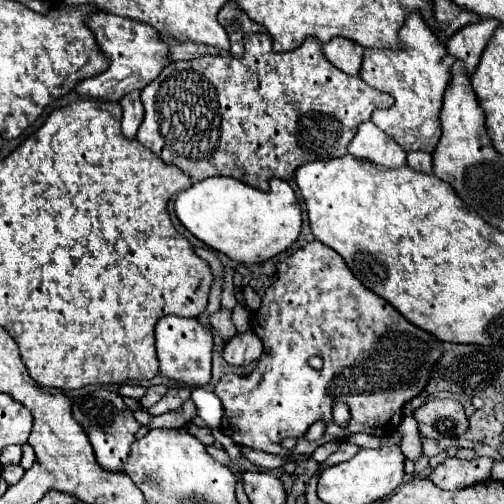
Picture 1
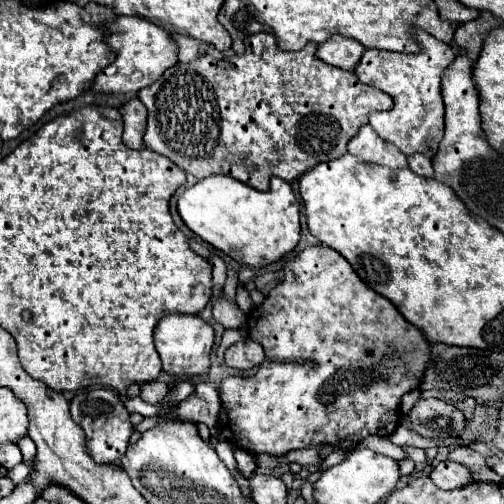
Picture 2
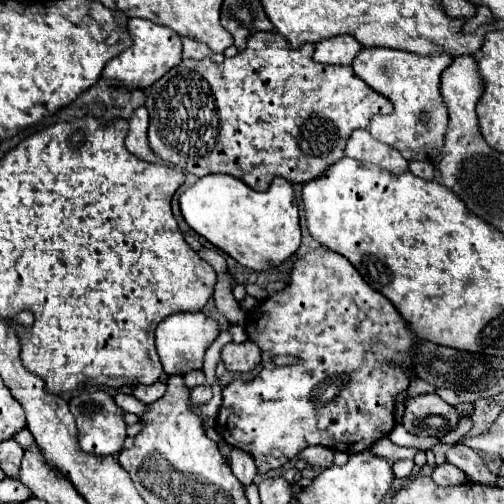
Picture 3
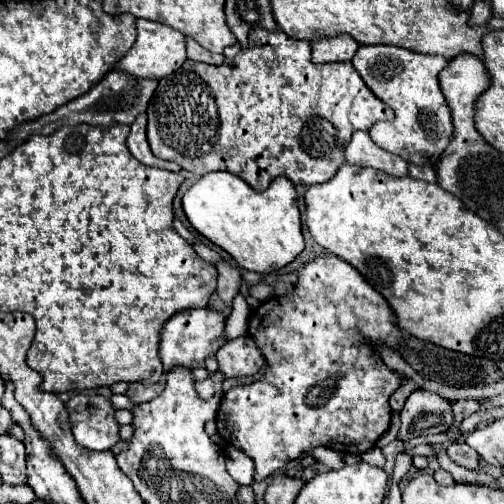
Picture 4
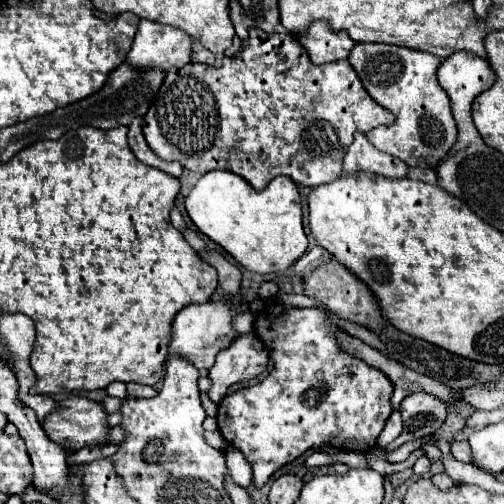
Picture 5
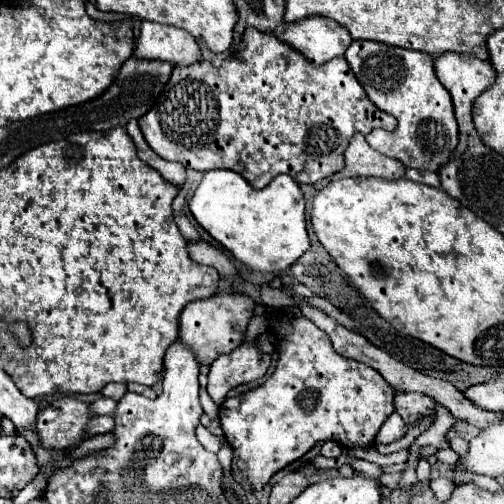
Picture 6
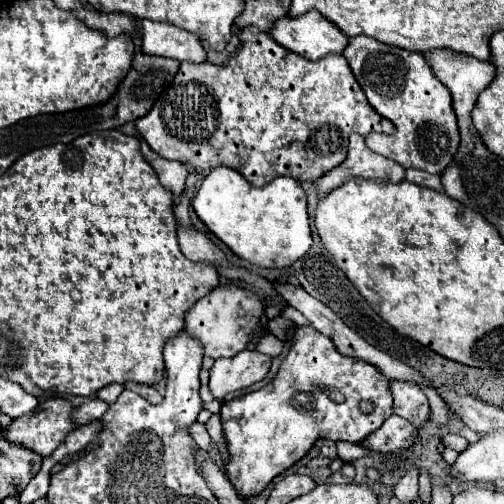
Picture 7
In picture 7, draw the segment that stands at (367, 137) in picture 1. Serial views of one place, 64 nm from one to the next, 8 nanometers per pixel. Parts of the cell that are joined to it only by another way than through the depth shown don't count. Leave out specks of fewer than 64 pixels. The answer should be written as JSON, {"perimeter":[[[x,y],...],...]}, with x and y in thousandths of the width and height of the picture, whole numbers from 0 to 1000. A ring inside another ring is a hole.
{"perimeter":[[[698,266],[687,317],[623,361],[631,393],[643,393],[647,381],[659,381],[667,369],[687,365],[698,353],[750,353],[786,365],[802,357],[802,333],[782,317],[738,302],[714,266]]]}

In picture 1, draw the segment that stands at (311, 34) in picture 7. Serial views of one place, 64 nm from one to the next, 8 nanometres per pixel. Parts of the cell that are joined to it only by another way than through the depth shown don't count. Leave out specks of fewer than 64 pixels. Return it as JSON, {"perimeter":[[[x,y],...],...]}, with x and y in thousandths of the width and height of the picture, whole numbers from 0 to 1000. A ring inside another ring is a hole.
{"perimeter":[[[659,75],[639,91],[639,103],[655,127],[675,135],[687,147],[706,151],[718,131],[718,111],[722,111],[722,91],[690,79],[690,75]]]}

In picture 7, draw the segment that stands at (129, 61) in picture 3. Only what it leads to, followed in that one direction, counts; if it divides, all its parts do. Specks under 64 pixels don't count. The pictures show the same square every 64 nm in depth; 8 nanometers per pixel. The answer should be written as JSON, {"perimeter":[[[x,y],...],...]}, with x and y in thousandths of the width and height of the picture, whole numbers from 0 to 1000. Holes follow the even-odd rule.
{"perimeter":[[[282,40],[282,103],[302,111],[405,123],[409,103],[381,63],[369,63],[333,44]]]}

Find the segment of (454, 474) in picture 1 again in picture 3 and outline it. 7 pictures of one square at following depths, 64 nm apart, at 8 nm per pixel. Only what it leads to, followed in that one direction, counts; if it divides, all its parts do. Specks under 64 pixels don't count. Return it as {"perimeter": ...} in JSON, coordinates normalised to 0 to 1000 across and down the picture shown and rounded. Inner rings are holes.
{"perimeter":[[[889,917],[865,925],[857,937],[857,948],[869,964],[909,964],[909,960],[925,956],[925,940]]]}

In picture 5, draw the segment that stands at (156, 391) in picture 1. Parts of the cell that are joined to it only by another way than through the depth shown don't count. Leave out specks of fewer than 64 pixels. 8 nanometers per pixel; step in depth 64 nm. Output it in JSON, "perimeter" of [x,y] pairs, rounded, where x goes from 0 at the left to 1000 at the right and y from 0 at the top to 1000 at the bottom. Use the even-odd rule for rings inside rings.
{"perimeter":[[[266,758],[254,762],[254,786],[266,786],[266,790],[306,790],[310,782],[313,782],[313,778],[310,778],[302,766],[266,762]]]}

